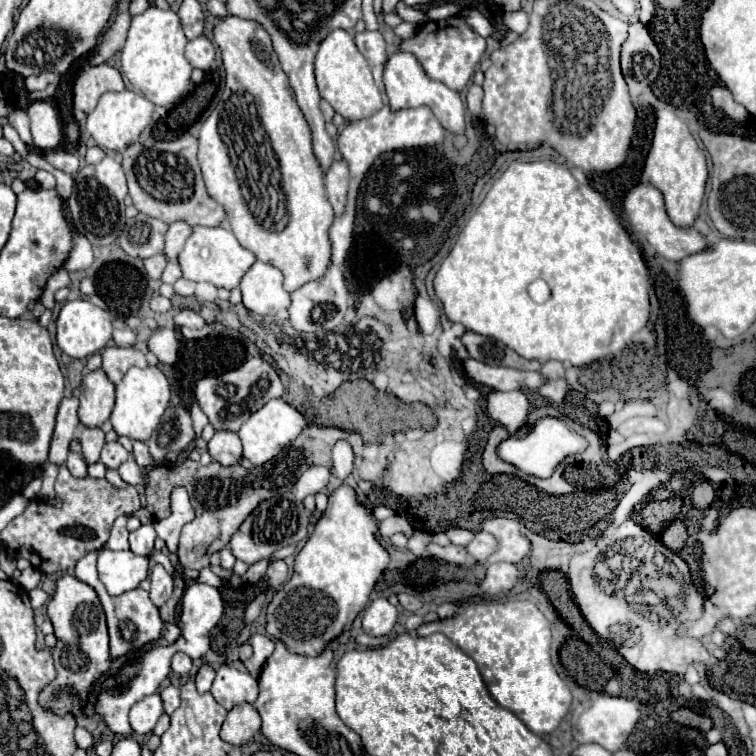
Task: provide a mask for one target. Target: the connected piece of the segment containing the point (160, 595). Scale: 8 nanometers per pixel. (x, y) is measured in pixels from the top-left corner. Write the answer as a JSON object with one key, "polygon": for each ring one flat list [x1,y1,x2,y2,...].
{"polygon":[[156,564,156,566,152,568,148,594,150,594,150,600,152,600,152,604,154,604,156,608,160,608,160,606,170,598,170,594,172,594,172,582,174,582,172,576,170,576,160,564]]}

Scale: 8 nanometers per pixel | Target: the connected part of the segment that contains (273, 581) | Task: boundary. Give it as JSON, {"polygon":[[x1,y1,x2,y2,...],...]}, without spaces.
{"polygon":[[278,560,278,562,272,562,268,566,268,584,272,590,278,590,286,580,288,580,288,568,286,568,286,562,284,560]]}

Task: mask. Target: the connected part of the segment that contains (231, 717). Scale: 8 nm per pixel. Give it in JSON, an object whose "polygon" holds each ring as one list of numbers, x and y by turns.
{"polygon":[[238,704,228,712,220,736,230,744,242,746,260,730,260,722,260,714,252,704]]}

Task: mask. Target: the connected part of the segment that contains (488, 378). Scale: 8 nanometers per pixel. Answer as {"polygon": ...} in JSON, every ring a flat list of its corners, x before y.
{"polygon":[[472,358,464,360,464,370,468,378,494,390,522,390,522,388,538,390,544,384,544,378,540,372,522,372,516,368,488,366]]}

